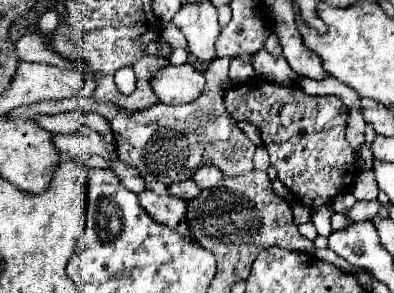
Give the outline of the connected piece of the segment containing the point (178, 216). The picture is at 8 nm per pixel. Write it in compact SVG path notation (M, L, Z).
M143 191L137 195L139 197L139 205L157 221L163 223L167 227L171 227L173 231L179 231L183 237L191 237L191 231L187 231L187 223L185 223L185 211L187 211L187 203L183 199L175 199L173 195L165 193L165 195L157 195L153 191Z

